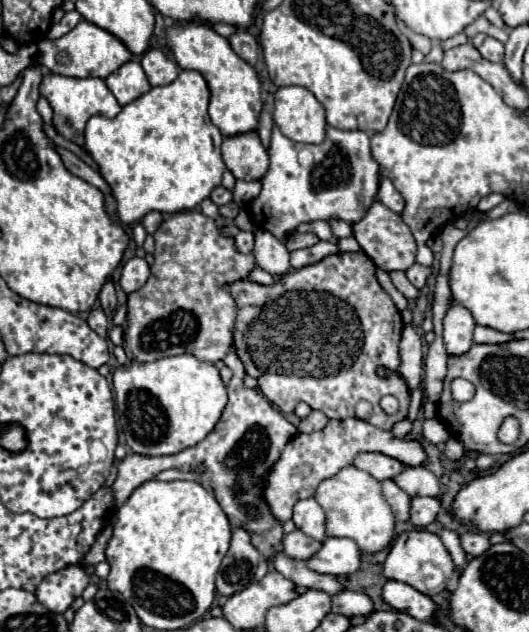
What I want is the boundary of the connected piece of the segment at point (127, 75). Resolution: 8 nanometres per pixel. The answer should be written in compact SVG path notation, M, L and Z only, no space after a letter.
M130 60L130 62L122 64L120 70L112 72L106 78L106 84L112 90L112 94L116 96L120 106L130 104L132 100L136 100L138 96L142 96L150 90L150 82L138 60Z

